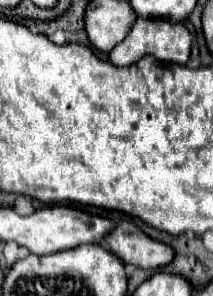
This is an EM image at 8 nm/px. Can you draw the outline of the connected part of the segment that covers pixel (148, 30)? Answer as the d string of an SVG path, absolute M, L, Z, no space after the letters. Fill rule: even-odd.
M139 17L137 23L133 25L133 29L129 31L129 35L117 47L111 49L109 59L111 59L111 63L115 63L119 67L127 67L149 53L149 55L155 55L163 63L171 61L171 63L185 65L191 55L191 43L193 43L193 35L183 23L171 23L169 19L143 19L143 17Z

